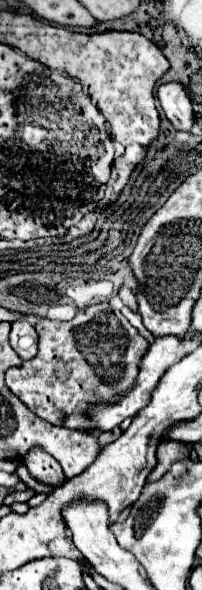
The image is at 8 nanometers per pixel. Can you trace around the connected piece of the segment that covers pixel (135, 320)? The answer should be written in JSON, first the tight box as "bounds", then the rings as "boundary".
{"bounds":[121,306,154,344],"boundary":[[[124,306],[121,309],[121,313],[126,317],[126,319],[128,319],[130,324],[138,330],[140,335],[142,335],[148,341],[149,344],[152,344],[154,342],[154,337],[144,327],[142,323],[142,317],[138,312],[133,312],[127,306]]]}

